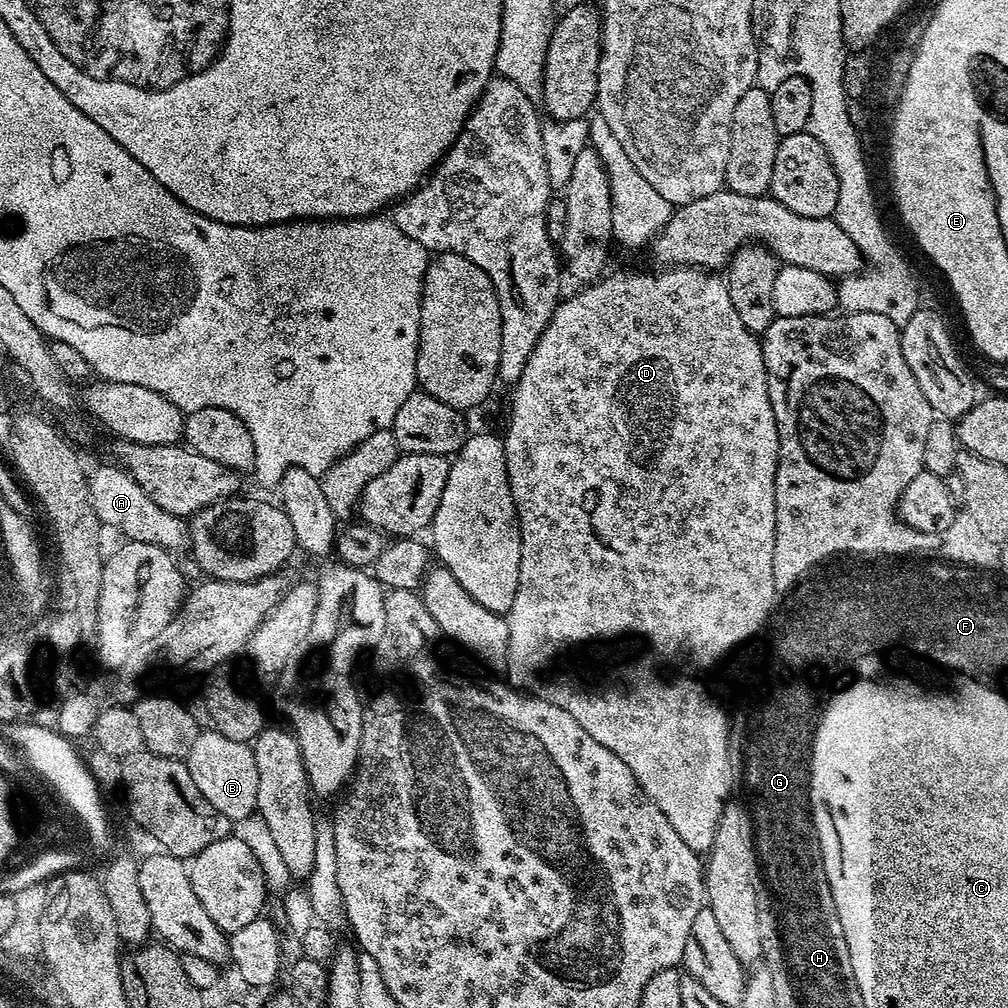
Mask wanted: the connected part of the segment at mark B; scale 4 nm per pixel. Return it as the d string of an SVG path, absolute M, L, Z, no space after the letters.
M213 728L199 731L186 757L188 773L199 792L232 821L253 815L257 802L258 768L251 745L231 741Z

